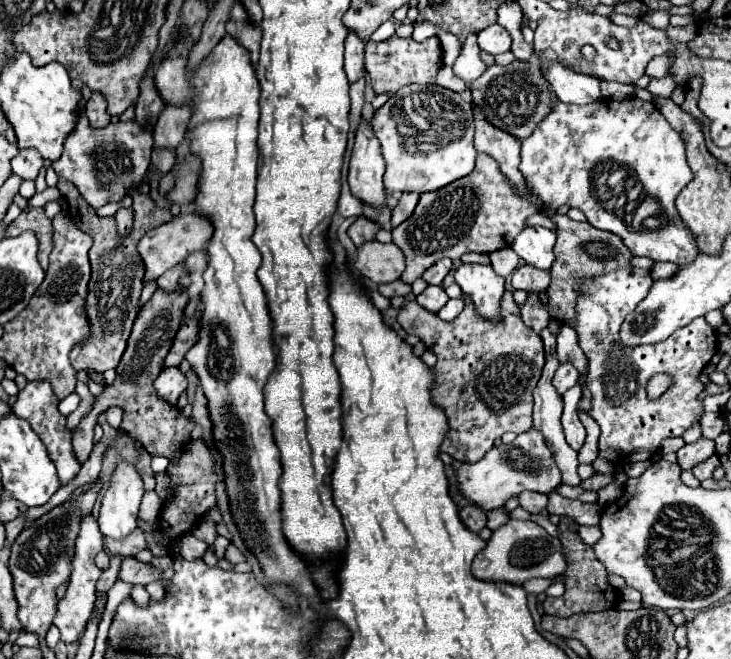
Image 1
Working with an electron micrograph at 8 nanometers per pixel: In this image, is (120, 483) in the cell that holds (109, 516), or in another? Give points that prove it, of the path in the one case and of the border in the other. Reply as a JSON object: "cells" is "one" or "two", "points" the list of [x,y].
{"cells":"one","points":[[120,504]]}

